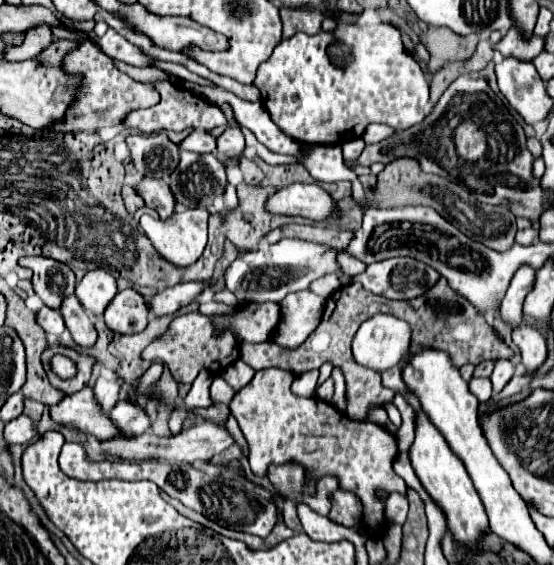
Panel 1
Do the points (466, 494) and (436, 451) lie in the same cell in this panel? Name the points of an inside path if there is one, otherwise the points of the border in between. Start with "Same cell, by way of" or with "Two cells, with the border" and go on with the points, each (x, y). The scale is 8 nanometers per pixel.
Same cell, by way of (444, 469)

